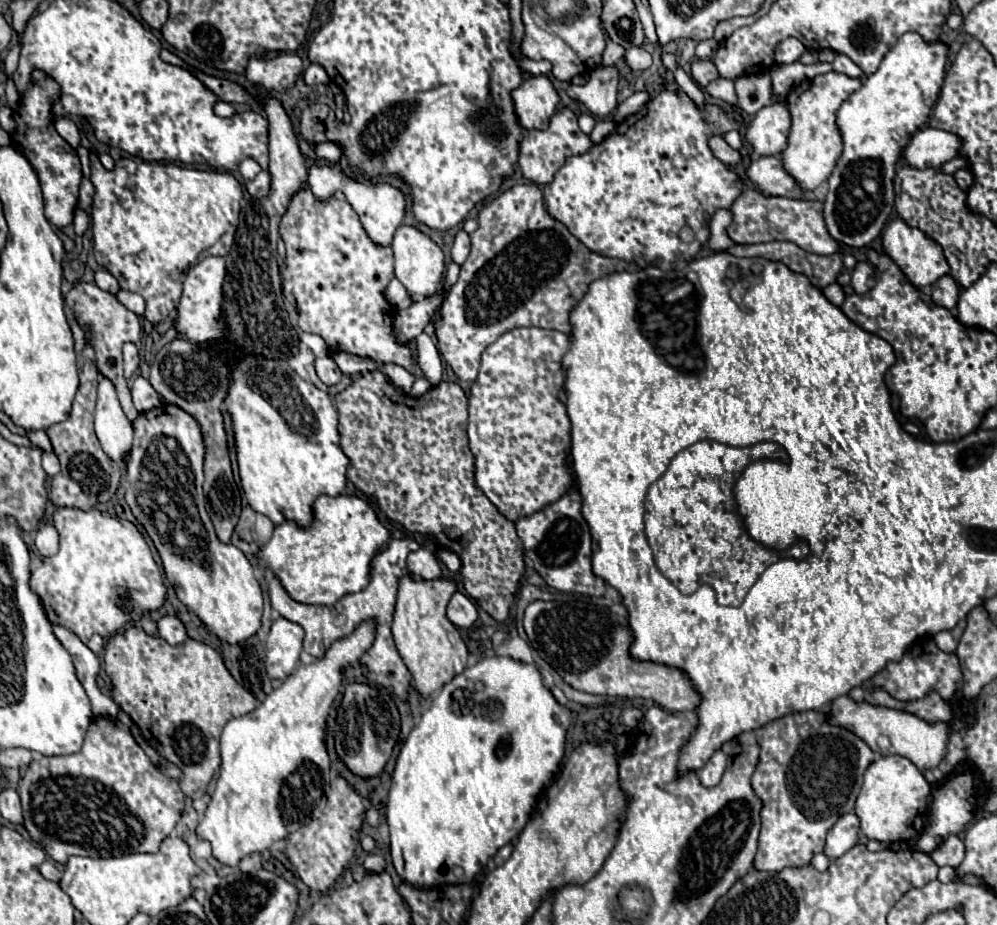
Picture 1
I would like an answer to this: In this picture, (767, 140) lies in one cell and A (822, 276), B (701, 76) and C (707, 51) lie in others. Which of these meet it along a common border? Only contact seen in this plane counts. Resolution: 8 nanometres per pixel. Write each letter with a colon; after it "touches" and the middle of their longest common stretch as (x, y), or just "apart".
A: apart
B: apart
C: apart

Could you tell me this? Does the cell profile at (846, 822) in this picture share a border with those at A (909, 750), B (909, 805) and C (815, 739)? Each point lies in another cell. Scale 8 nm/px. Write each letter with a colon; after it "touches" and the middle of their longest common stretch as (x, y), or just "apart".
A: apart
B: touches (858, 819)
C: touches (832, 826)

